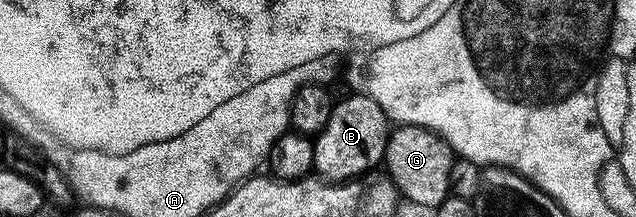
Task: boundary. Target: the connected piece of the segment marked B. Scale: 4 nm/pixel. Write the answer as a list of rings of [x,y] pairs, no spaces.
[[[350,94],[336,103],[329,122],[314,137],[314,171],[328,182],[354,180],[378,169],[387,155],[389,117],[365,94]]]

